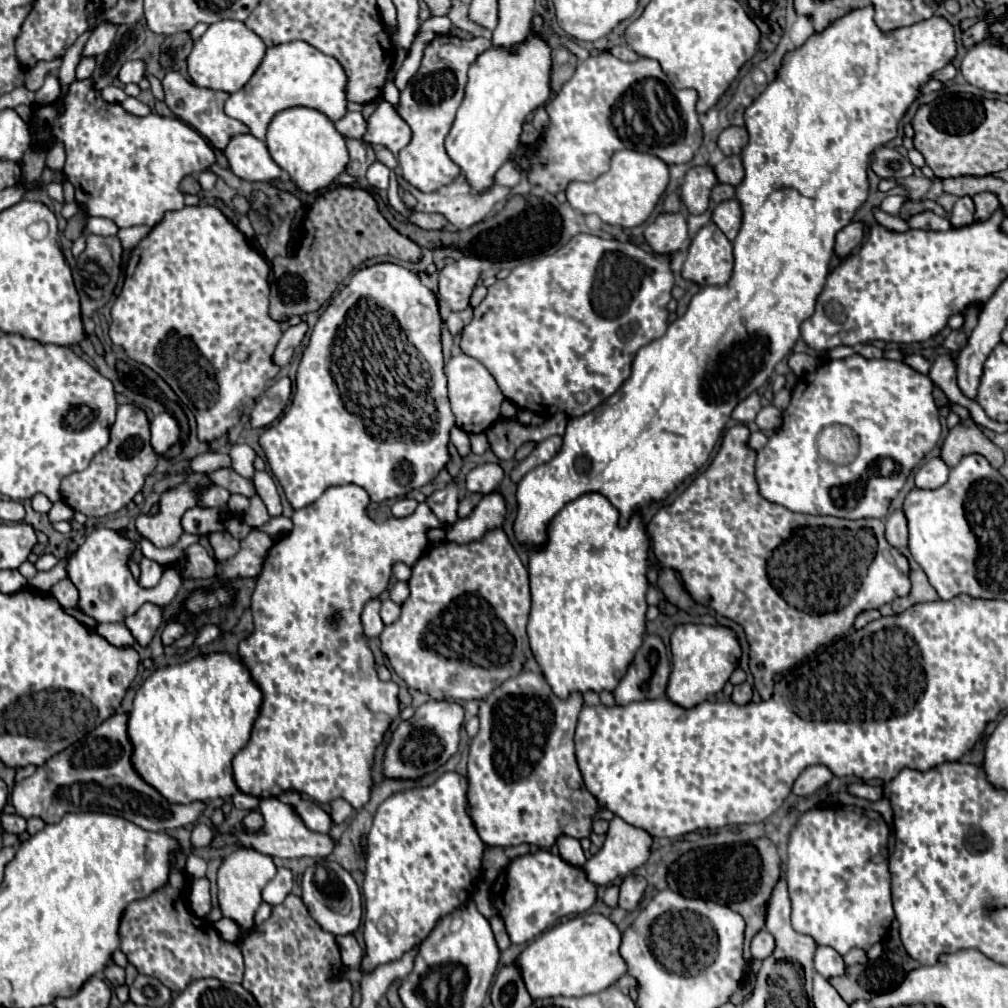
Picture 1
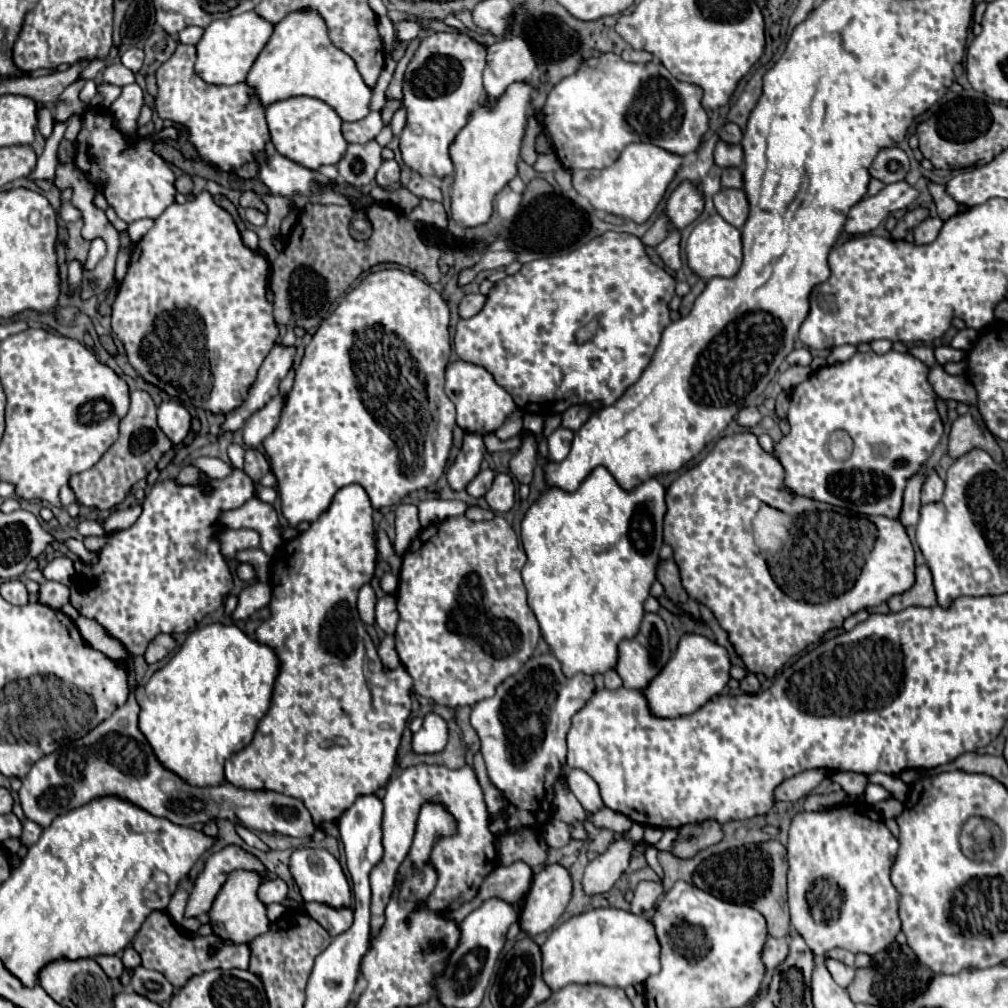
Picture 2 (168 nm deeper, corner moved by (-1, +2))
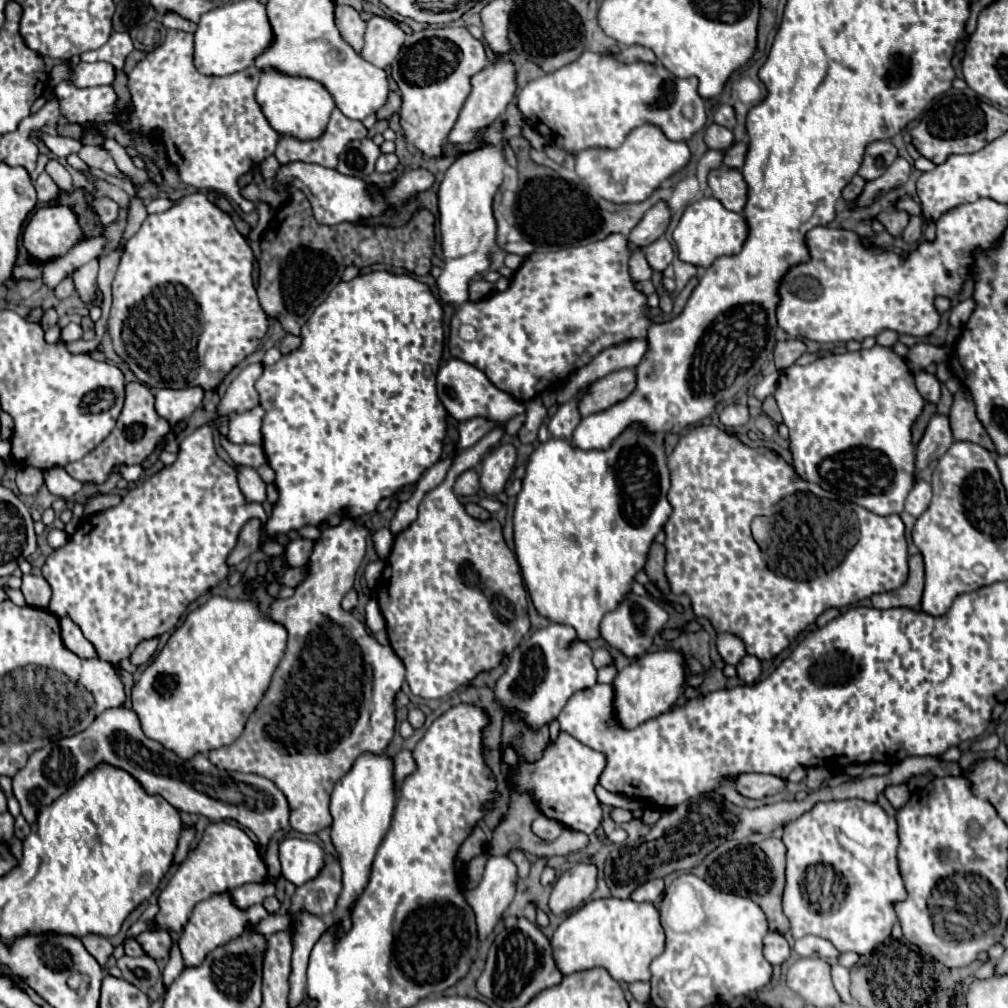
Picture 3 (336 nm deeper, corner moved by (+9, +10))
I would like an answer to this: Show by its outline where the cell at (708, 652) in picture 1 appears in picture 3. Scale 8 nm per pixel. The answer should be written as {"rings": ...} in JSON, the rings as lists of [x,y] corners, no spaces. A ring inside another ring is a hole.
{"rings":[[[675,650],[645,654],[631,662],[629,666],[625,666],[623,670],[619,670],[617,678],[613,680],[613,714],[619,726],[629,730],[667,712],[683,694],[685,674],[687,674],[685,660],[681,652]]]}

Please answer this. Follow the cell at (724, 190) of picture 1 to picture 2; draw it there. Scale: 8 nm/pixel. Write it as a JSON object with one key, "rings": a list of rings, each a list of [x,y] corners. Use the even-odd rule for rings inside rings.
{"rings":[[[725,168],[721,176],[721,188],[741,188],[743,176],[739,168]]]}

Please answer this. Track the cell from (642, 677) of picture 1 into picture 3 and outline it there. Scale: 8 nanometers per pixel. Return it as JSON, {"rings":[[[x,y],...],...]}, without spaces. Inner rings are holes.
{"rings":[[[627,592],[625,598],[619,602],[619,606],[615,610],[607,612],[605,618],[601,620],[599,634],[605,638],[605,642],[611,648],[617,648],[625,656],[635,658],[635,656],[641,656],[645,650],[651,648],[653,636],[657,632],[661,632],[665,622],[667,622],[667,612],[659,604],[655,604],[649,596],[637,596],[633,592]]]}

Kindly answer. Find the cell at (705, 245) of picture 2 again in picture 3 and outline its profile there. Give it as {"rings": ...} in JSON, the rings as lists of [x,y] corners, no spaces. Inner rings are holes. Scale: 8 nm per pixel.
{"rings":[[[701,198],[693,204],[689,204],[679,220],[679,226],[673,232],[673,240],[679,250],[679,258],[683,262],[695,264],[695,266],[711,266],[719,256],[725,254],[737,254],[747,240],[749,226],[745,222],[743,214],[727,210],[717,198]]]}

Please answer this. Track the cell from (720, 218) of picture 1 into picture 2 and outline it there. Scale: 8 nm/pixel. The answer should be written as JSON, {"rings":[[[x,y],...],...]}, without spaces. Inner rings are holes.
{"rings":[[[733,188],[721,190],[719,194],[715,194],[713,202],[715,202],[715,210],[725,222],[729,222],[735,228],[741,228],[745,224],[749,214],[749,204],[743,190],[733,190]]]}

